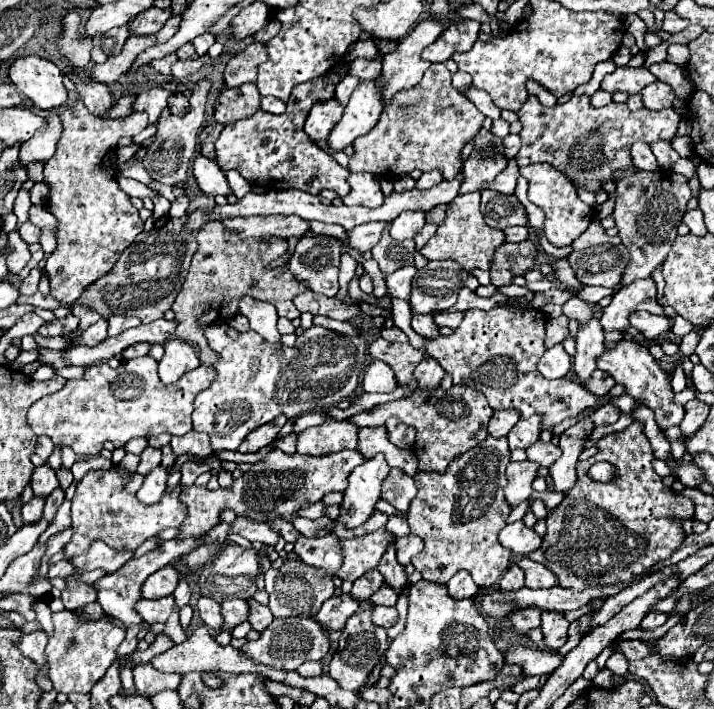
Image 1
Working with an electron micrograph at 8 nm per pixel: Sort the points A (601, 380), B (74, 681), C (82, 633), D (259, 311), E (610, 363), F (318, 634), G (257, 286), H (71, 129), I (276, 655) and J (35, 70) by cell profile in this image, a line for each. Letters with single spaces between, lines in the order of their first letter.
A
B C
D
E
F I
G
H
J

